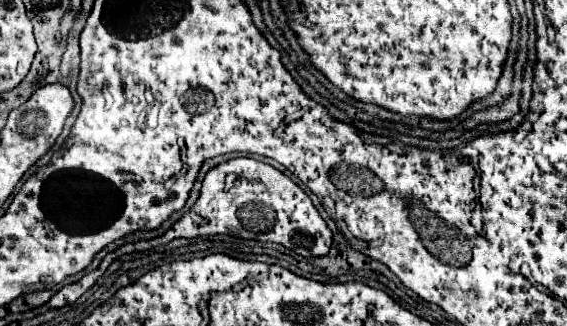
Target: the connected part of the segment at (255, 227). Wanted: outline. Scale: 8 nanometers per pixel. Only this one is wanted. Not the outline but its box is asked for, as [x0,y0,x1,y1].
[163,157,333,257]

